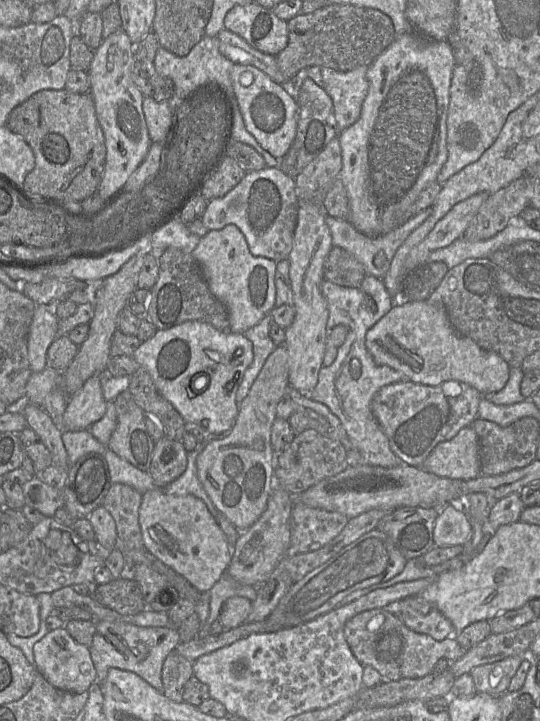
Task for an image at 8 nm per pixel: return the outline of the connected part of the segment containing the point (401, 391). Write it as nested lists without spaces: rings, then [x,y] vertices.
[[[405,379],[382,387],[373,396],[370,407],[399,462],[421,467],[439,443],[452,439],[462,428],[471,425],[478,417],[482,398],[475,388],[457,381],[426,386]]]

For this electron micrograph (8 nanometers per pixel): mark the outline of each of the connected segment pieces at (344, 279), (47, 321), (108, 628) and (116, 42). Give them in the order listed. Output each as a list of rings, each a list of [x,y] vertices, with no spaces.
[[[333,246],[323,269],[324,280],[344,287],[359,287],[366,272],[363,265],[348,251]]]
[[[36,305],[27,342],[28,359],[32,372],[41,372],[47,367],[48,348],[58,335],[59,319],[52,307]]]
[[[95,621],[96,632],[90,655],[101,683],[111,668],[136,673],[158,691],[163,691],[162,667],[168,654],[181,642],[178,629],[173,626],[142,627],[123,621]]]
[[[120,29],[102,40],[94,50],[87,70],[90,79],[89,93],[94,101],[96,117],[103,130],[106,145],[105,167],[97,189],[103,200],[123,189],[152,143],[142,109],[144,95],[132,79],[133,65],[134,44]]]

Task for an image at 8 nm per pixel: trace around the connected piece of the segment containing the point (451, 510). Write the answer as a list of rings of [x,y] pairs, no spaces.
[[[457,503],[439,508],[433,528],[435,547],[463,545],[471,533],[470,515]]]

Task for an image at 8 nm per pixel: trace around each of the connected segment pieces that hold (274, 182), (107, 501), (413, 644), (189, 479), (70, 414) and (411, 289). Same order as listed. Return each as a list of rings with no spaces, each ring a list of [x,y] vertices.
[[[265,167],[247,172],[225,196],[208,201],[201,220],[208,230],[236,225],[245,236],[252,255],[281,261],[287,259],[292,250],[297,218],[296,179],[286,175],[280,168]]]
[[[111,484],[101,506],[113,517],[117,536],[129,547],[147,550],[139,523],[142,494],[131,486]]]
[[[384,608],[361,612],[349,619],[344,627],[346,641],[355,658],[364,666],[371,666],[384,681],[422,678],[433,673],[438,660],[445,658],[455,662],[467,649],[449,636],[441,641],[407,628],[394,614]]]
[[[222,433],[218,436],[210,435],[210,438],[206,441],[200,442],[199,445],[192,451],[187,452],[187,467],[184,473],[179,476],[172,483],[163,488],[168,494],[175,495],[194,495],[201,499],[215,519],[218,519],[218,510],[213,504],[212,500],[204,490],[202,484],[199,481],[197,475],[196,460],[198,455],[203,451],[206,445],[214,438],[223,438],[228,433]]]
[[[104,375],[90,377],[84,385],[73,394],[63,415],[64,430],[81,431],[91,427],[106,413],[107,402],[102,393]]]
[[[442,262],[425,263],[406,273],[402,282],[405,301],[424,301],[439,286],[449,268]]]

